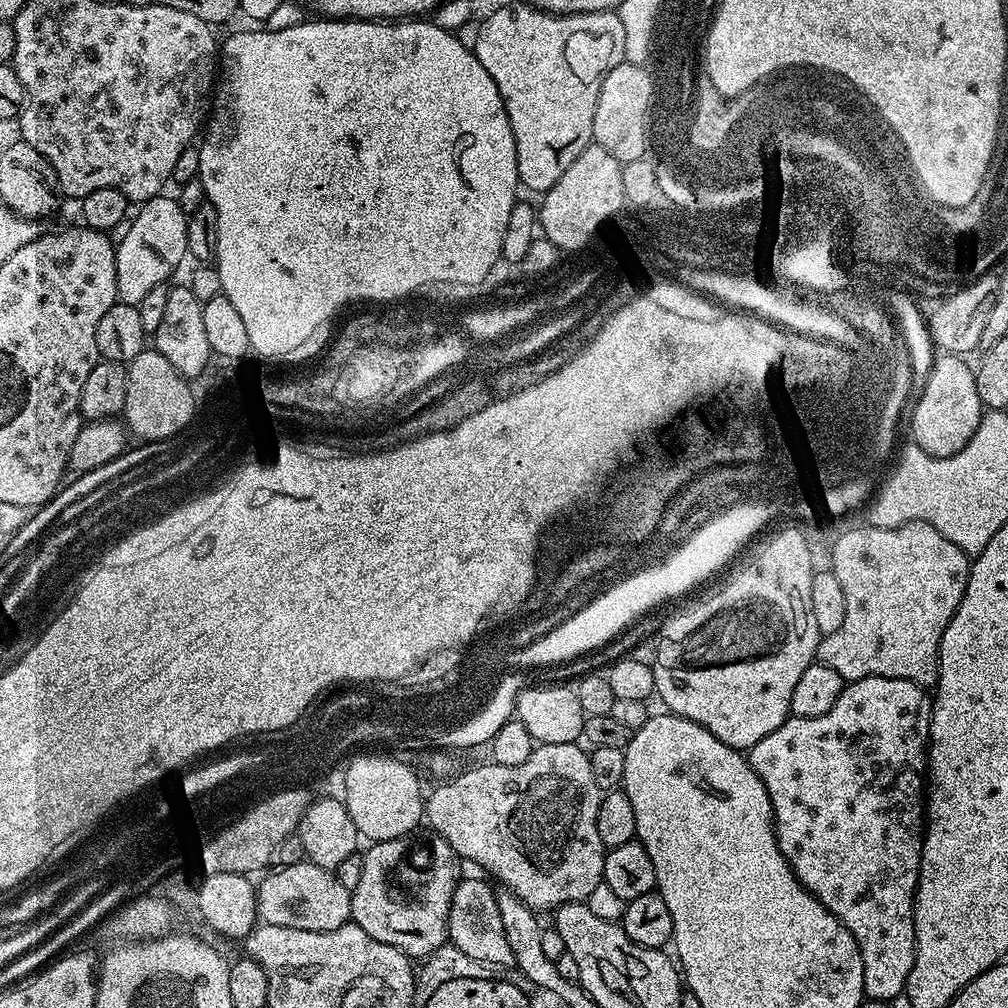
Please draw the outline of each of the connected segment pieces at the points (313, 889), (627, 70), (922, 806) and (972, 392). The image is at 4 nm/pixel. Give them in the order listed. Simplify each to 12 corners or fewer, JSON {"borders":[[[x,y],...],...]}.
{"borders":[[[311,862],[259,881],[263,923],[315,932],[349,923],[352,893]],[[622,63],[602,82],[592,139],[621,166],[650,152],[654,76]],[[845,683],[747,753],[801,886],[904,996],[932,700]],[[933,370],[911,439],[953,456],[978,430],[975,371]]]}

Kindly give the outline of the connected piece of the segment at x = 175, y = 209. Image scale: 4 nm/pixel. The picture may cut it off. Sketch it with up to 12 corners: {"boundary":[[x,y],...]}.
{"boundary":[[175,197],[141,203],[117,243],[117,299],[139,305],[187,257]]}

